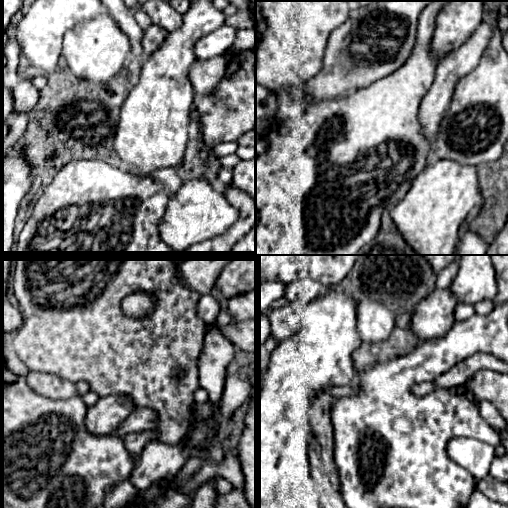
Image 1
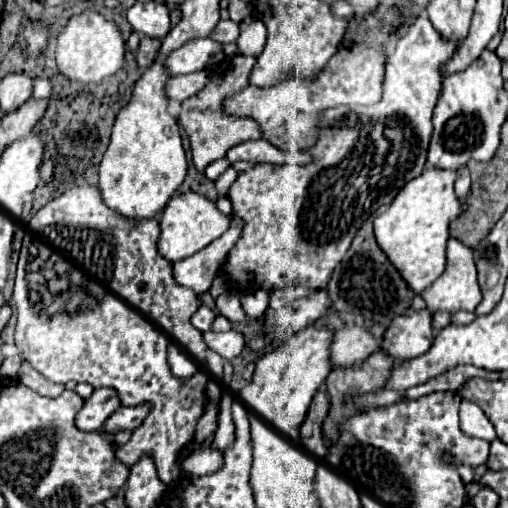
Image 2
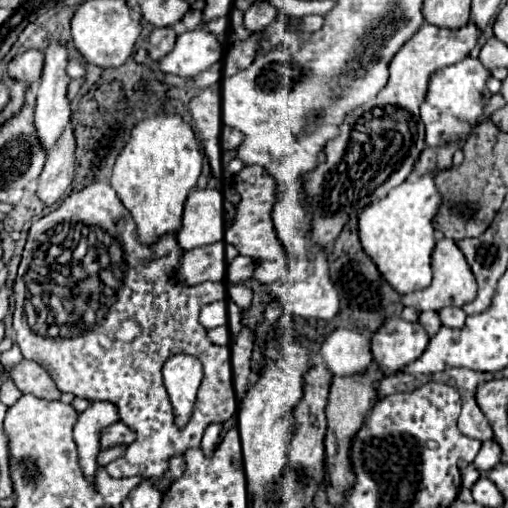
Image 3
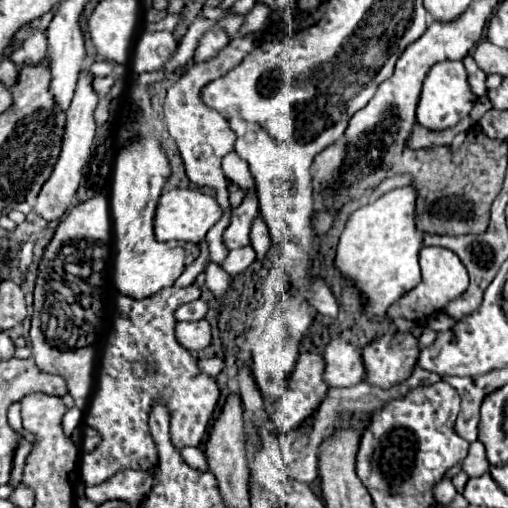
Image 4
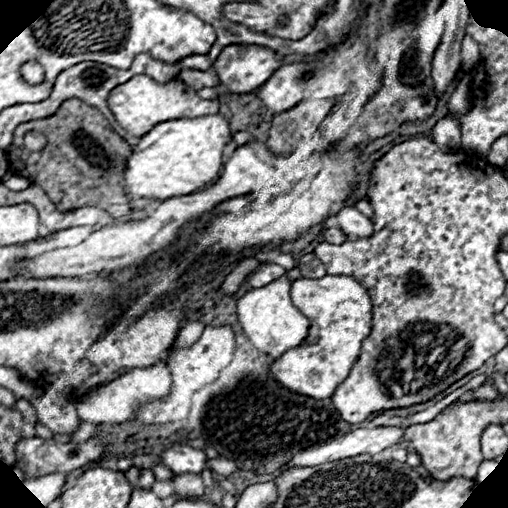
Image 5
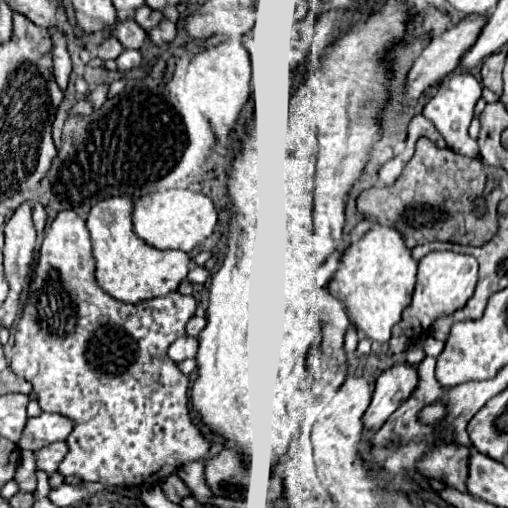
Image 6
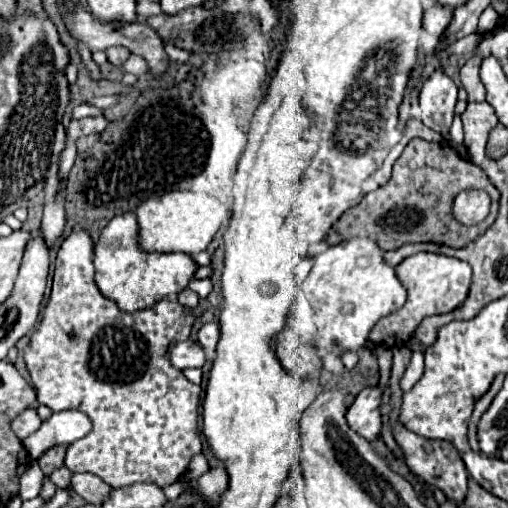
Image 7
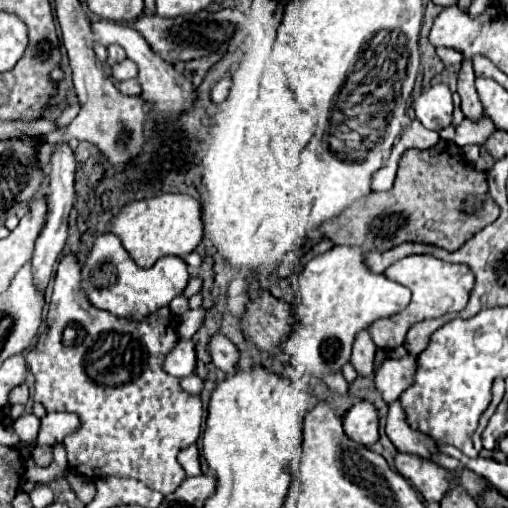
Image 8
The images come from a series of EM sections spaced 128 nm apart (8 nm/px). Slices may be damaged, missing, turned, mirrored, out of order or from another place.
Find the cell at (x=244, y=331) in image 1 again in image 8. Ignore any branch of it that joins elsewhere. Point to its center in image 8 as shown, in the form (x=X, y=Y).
(x=181, y=363)

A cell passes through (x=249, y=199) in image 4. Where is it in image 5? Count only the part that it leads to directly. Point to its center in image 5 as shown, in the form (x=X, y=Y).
(x=264, y=273)

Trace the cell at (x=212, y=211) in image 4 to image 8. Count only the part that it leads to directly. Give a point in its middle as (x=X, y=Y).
(x=167, y=225)

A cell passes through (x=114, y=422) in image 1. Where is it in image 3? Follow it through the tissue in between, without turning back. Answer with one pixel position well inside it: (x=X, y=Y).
(x=100, y=416)

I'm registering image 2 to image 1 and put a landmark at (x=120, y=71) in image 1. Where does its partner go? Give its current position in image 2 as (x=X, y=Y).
(x=111, y=83)

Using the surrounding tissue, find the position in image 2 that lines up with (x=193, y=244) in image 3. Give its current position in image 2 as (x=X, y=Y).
(x=174, y=255)

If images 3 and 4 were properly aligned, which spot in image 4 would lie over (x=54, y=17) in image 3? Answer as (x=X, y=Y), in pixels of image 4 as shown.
(x=60, y=20)

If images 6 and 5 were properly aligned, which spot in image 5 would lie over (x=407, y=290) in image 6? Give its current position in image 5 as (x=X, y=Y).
(x=180, y=129)

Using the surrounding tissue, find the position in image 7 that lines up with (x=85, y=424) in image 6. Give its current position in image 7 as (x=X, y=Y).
(x=98, y=425)

